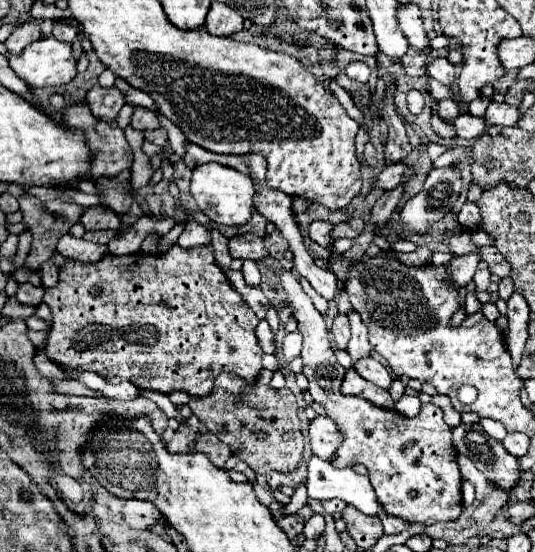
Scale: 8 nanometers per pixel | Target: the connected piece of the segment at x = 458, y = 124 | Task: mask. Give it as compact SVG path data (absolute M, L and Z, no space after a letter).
M462 113L454 121L454 127L458 129L458 137L462 137L466 141L474 141L486 131L486 121L484 121L484 117L474 117L470 113Z

